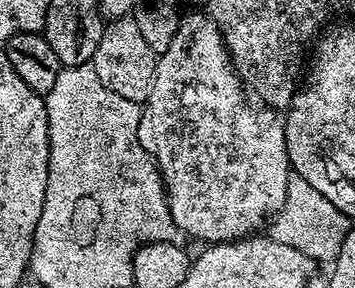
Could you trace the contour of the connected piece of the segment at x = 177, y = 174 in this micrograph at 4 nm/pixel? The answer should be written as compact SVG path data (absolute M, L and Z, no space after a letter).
M173 18L160 27L159 33L152 43L157 55L153 58L153 71L149 74L149 83L144 83L145 103L141 106L141 115L135 118L135 142L142 146L157 161L157 170L161 173L161 182L165 185L165 202L169 205L169 218L189 238L198 238L201 244L224 242L235 238L244 238L254 233L253 228L265 214L265 205L269 202L269 194L265 191L265 138L261 135L261 122L255 111L249 107L245 99L246 91L235 75L233 64L221 40L213 33L212 27L202 18Z

